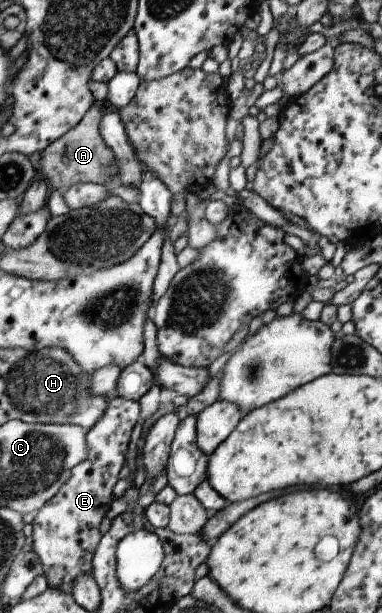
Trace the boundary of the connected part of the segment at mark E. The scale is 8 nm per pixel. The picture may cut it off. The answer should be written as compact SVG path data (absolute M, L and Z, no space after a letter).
M113 397L107 407L102 411L101 417L97 423L85 430L87 457L75 467L72 467L68 480L59 488L59 491L43 504L43 507L35 514L32 525L32 550L42 563L42 575L46 579L46 585L49 588L55 588L65 594L72 593L72 583L77 576L91 573L91 558L101 535L99 534L99 523L104 518L109 509L109 504L113 501L111 487L118 480L117 474L123 467L125 452L131 429L137 421L139 414L138 403L122 397Z

